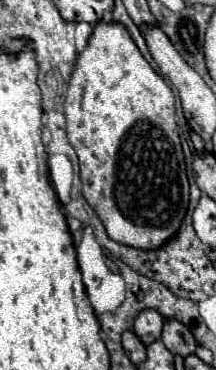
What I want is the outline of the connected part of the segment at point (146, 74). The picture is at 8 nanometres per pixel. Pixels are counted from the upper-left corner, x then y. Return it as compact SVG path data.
M99 21L93 27L93 33L87 41L87 47L79 53L75 67L71 71L71 79L69 79L69 89L67 89L67 97L65 97L65 117L67 117L67 139L73 145L77 157L79 157L79 167L81 167L81 181L83 181L83 197L87 199L87 203L97 211L97 215L101 217L109 237L117 243L125 243L129 247L141 247L141 249L153 249L153 247L161 247L161 243L165 243L165 239L169 235L173 235L177 231L177 227L181 225L181 219L185 217L187 211L187 203L189 203L189 181L185 175L185 161L183 161L183 151L181 151L181 143L179 139L179 127L175 123L175 107L173 107L173 91L171 87L165 83L163 77L159 77L151 65L145 61L145 57L141 55L139 47L135 45L135 41L131 39L129 31L125 29L125 25L121 25L119 21Z

